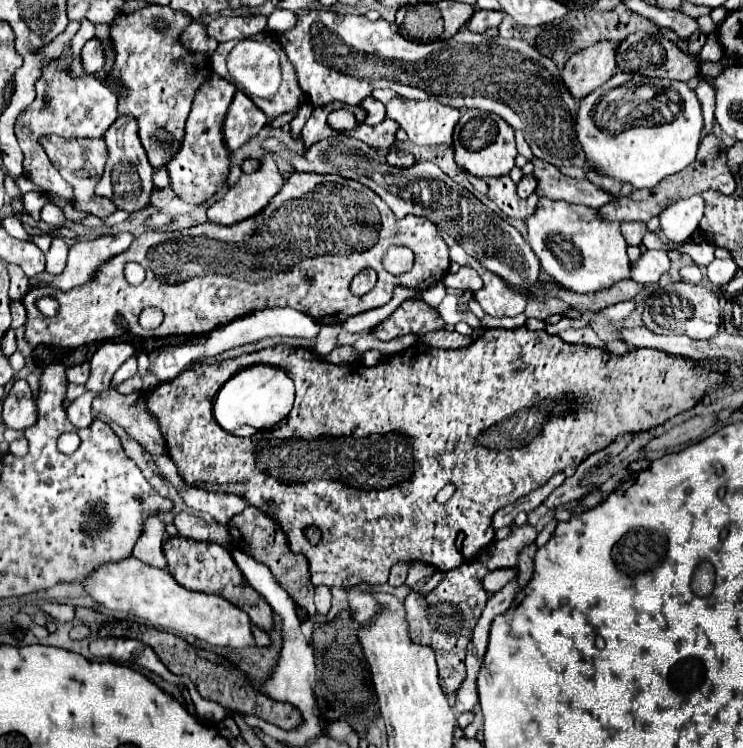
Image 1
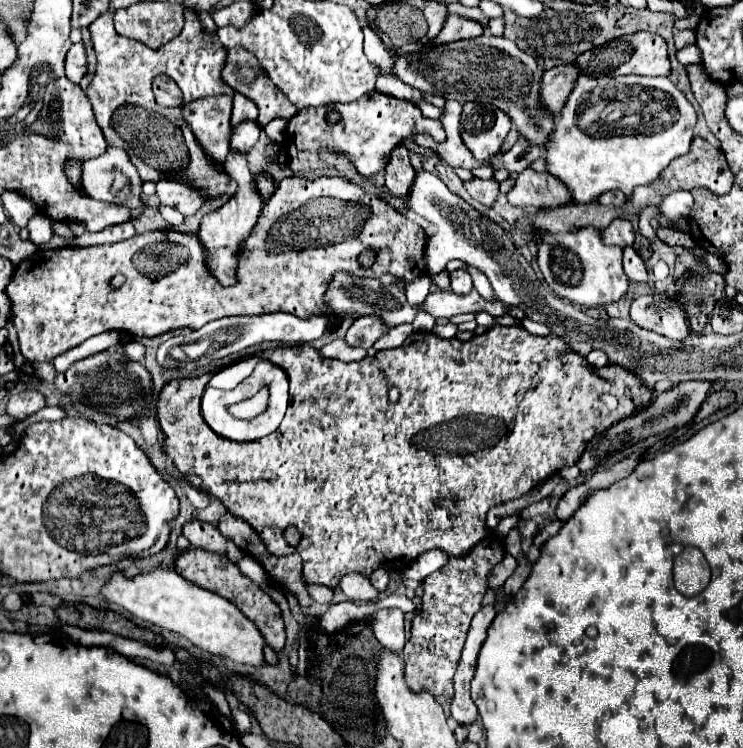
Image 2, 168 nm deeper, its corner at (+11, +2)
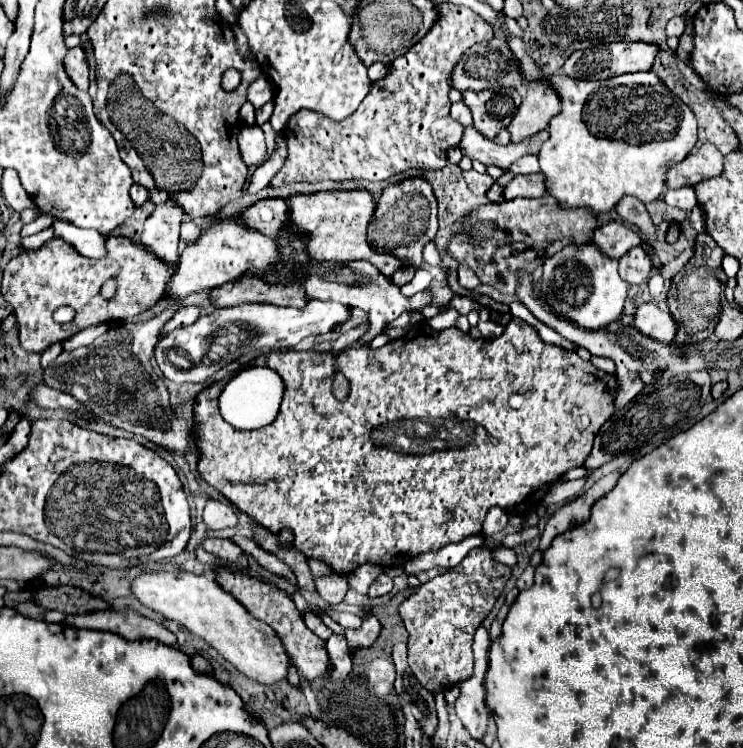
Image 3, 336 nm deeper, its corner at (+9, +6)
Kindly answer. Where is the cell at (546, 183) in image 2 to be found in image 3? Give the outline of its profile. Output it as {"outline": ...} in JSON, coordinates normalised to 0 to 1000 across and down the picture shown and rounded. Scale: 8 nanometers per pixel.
{"outline":[[[709,233],[709,235],[693,235],[680,251],[677,251],[677,265],[690,267],[690,265],[725,265],[736,259],[734,246],[731,246],[731,233]]]}

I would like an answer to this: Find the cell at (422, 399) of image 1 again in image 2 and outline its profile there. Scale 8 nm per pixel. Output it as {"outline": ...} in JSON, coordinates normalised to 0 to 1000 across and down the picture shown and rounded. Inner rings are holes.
{"outline":[[[664,436],[655,444],[650,444],[647,449],[637,449],[629,457],[620,457],[615,452],[599,455],[591,452],[585,447],[564,447],[559,444],[559,455],[548,455],[548,460],[529,465],[529,468],[513,468],[507,471],[505,479],[489,479],[483,484],[456,484],[456,481],[443,481],[435,479],[421,463],[416,460],[405,460],[405,463],[381,463],[381,465],[370,465],[362,468],[359,479],[373,487],[376,492],[384,495],[389,513],[392,513],[392,535],[389,535],[389,545],[386,553],[378,564],[378,570],[343,591],[314,591],[314,588],[303,588],[300,583],[292,583],[289,578],[281,575],[281,570],[276,567],[273,556],[271,556],[271,529],[273,521],[284,505],[284,500],[271,500],[262,505],[236,505],[230,511],[225,511],[219,516],[219,521],[214,524],[214,535],[211,535],[211,561],[217,567],[217,575],[222,580],[219,586],[219,607],[236,620],[236,626],[246,634],[246,636],[268,636],[279,644],[279,650],[284,652],[281,660],[292,663],[292,666],[303,666],[300,674],[303,679],[311,684],[316,684],[316,690],[327,693],[330,698],[335,698],[346,714],[351,717],[351,722],[357,725],[359,735],[365,741],[373,743],[384,743],[392,738],[400,738],[408,746],[408,775],[413,781],[435,781],[443,786],[454,786],[456,775],[470,767],[470,765],[480,765],[489,770],[497,770],[502,762],[507,759],[521,759],[521,762],[537,762],[537,754],[542,749],[542,757],[553,754],[561,743],[577,738],[577,735],[596,735],[602,738],[602,743],[626,743],[631,735],[637,735],[637,727],[642,727],[645,722],[653,719],[655,714],[655,701],[653,701],[653,687],[661,676],[669,676],[674,671],[690,668],[704,663],[707,658],[712,658],[715,652],[720,652],[723,647],[728,647],[734,639],[750,634],[758,623],[771,623],[777,618],[777,612],[785,607],[787,596],[798,588],[801,580],[814,578],[820,570],[825,570],[833,561],[841,561],[841,556],[852,556],[857,548],[868,548],[879,535],[879,521],[871,519],[865,513],[865,508],[844,495],[836,492],[830,487],[820,487],[812,495],[798,492],[787,476],[777,473],[774,468],[769,468],[769,463],[752,452],[752,449],[717,449],[712,447],[707,439],[699,436]],[[817,503],[820,508],[809,505]],[[534,519],[540,524],[540,535],[537,540],[524,540],[524,521]],[[822,527],[830,532],[830,543],[825,548],[820,548],[812,540],[812,529]],[[626,556],[669,556],[672,564],[674,561],[685,561],[685,583],[680,583],[680,588],[674,588],[674,594],[664,594],[664,599],[642,599],[642,604],[620,604],[620,594],[615,594],[615,588],[620,588],[620,583],[615,583],[615,567],[626,567]],[[591,666],[591,674],[585,676],[583,668]],[[602,666],[602,668],[599,668]],[[607,668],[607,679],[604,671]],[[602,674],[602,676],[599,676]],[[386,703],[400,703],[405,711],[405,727],[400,733],[389,730],[381,719],[381,709]]]}

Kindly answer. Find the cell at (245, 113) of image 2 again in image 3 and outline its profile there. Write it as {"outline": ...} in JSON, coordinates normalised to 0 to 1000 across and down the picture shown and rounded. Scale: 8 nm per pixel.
{"outline":[[[351,102],[351,104],[346,107],[346,112],[338,112],[332,128],[335,128],[335,136],[341,136],[343,144],[351,144],[354,139],[365,136],[365,134],[370,131],[370,126],[373,126],[370,112],[367,112],[362,104]]]}

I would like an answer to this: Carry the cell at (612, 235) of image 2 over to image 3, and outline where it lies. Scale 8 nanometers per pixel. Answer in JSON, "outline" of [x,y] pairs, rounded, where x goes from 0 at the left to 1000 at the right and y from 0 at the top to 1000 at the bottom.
{"outline":[[[820,297],[820,299],[814,299],[814,302],[801,307],[798,326],[809,334],[809,340],[833,348],[849,332],[860,329],[863,318],[849,305],[833,299],[833,297]]]}

